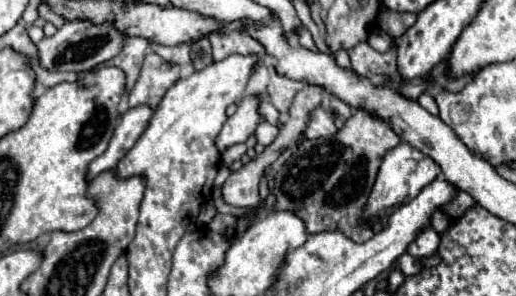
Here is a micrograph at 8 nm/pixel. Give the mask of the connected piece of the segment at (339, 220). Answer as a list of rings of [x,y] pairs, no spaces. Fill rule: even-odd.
[[[353,109],[353,115],[345,121],[345,127],[331,135],[319,139],[305,139],[299,143],[297,151],[283,163],[275,175],[275,209],[291,209],[299,213],[307,223],[307,233],[341,231],[355,243],[365,243],[373,237],[373,231],[365,225],[361,213],[375,183],[379,165],[387,151],[401,143],[387,119],[381,119],[367,109]]]

